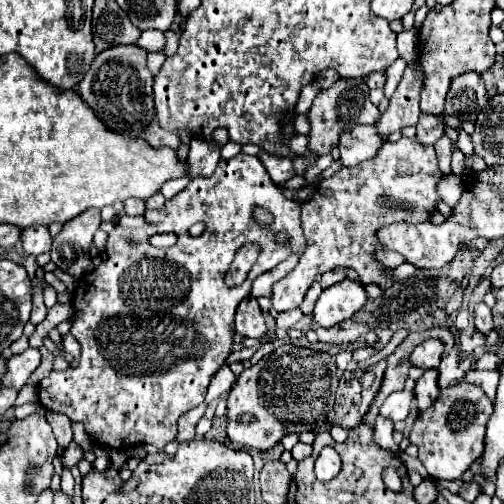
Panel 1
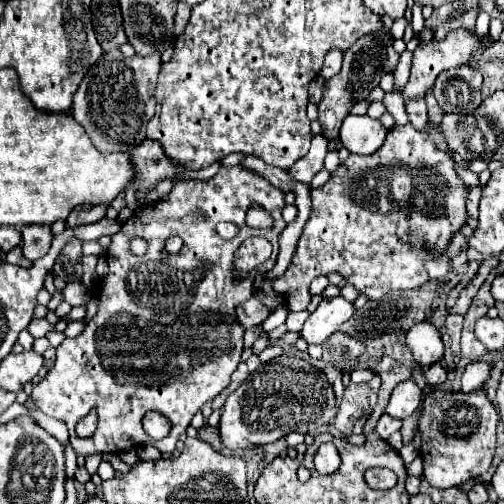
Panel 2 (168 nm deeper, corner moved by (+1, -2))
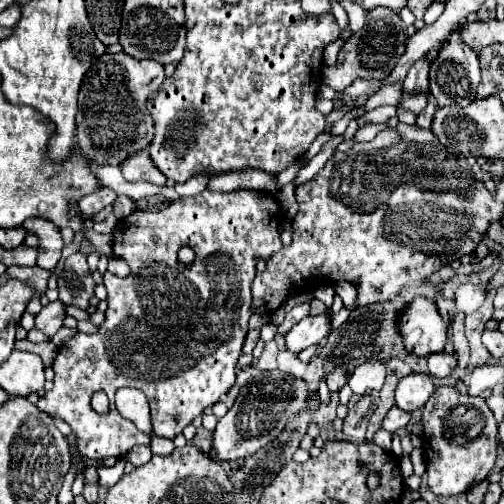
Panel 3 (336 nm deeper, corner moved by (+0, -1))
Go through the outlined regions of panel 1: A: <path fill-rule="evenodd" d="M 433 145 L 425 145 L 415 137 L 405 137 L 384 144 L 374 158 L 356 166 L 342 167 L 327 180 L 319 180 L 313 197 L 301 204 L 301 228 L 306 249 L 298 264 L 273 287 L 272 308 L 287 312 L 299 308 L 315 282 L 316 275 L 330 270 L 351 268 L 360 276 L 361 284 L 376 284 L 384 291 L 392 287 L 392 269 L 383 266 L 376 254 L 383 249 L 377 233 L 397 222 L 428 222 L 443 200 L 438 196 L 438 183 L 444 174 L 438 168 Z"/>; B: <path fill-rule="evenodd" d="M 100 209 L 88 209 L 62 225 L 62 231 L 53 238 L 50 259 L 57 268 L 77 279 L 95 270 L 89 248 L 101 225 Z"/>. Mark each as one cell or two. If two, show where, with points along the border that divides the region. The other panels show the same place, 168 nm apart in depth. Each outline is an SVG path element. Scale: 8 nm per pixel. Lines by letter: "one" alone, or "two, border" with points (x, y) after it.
A: one
B: one

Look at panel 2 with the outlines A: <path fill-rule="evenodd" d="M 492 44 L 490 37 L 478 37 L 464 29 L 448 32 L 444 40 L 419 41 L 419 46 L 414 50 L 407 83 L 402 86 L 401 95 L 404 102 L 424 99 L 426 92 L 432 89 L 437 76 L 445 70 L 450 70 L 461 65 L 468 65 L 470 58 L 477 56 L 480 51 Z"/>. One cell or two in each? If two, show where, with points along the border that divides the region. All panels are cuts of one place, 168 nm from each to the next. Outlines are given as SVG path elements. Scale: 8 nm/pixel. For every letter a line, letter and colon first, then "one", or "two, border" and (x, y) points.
A: one

